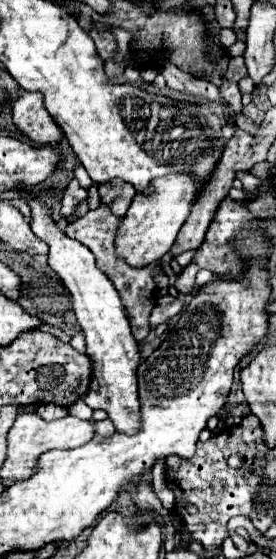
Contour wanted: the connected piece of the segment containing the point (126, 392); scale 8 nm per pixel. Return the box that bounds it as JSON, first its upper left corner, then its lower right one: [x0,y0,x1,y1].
[18,188,140,436]

